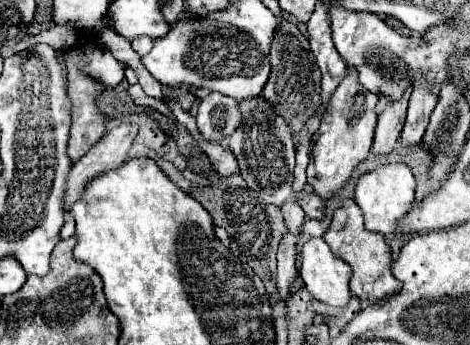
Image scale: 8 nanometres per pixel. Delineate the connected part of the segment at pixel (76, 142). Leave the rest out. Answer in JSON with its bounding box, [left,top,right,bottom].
[65,46,105,162]

